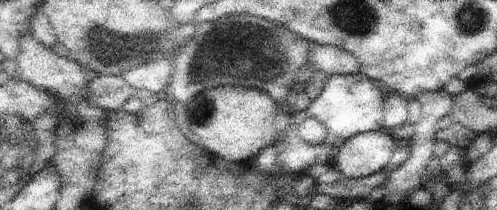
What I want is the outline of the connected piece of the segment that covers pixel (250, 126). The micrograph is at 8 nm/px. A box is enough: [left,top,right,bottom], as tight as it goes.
[187,85,280,161]

